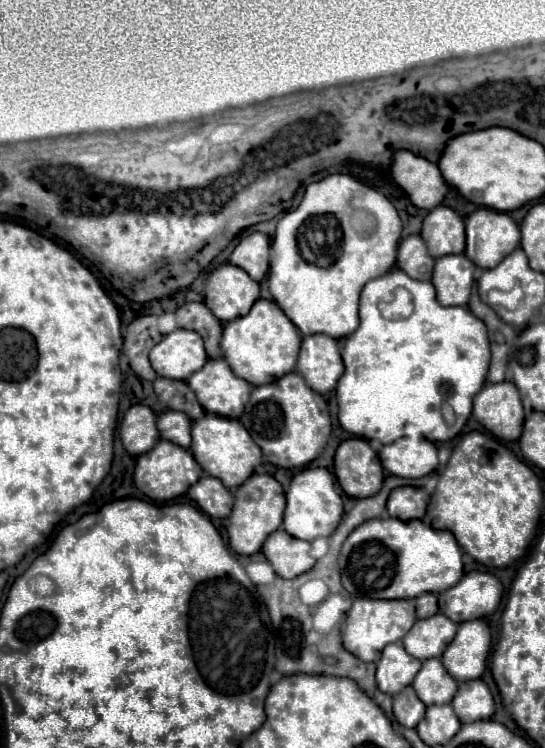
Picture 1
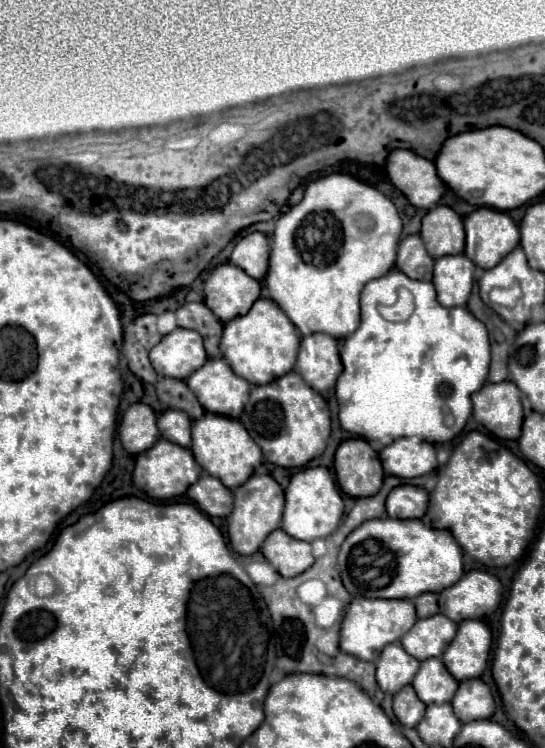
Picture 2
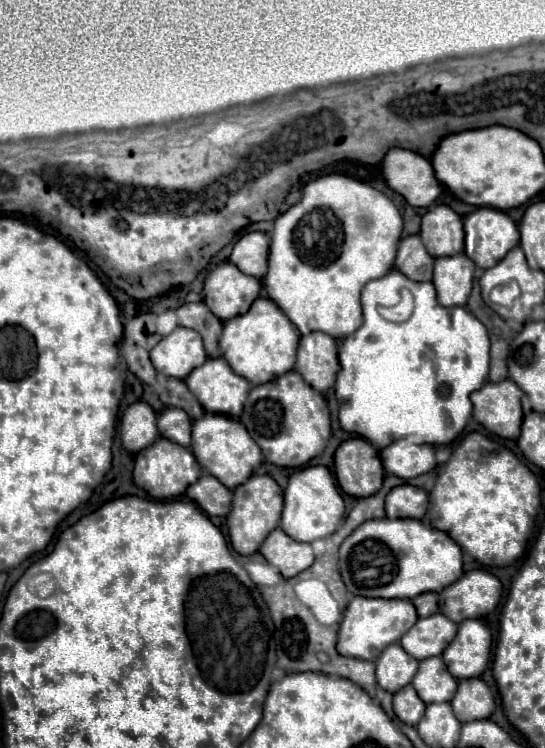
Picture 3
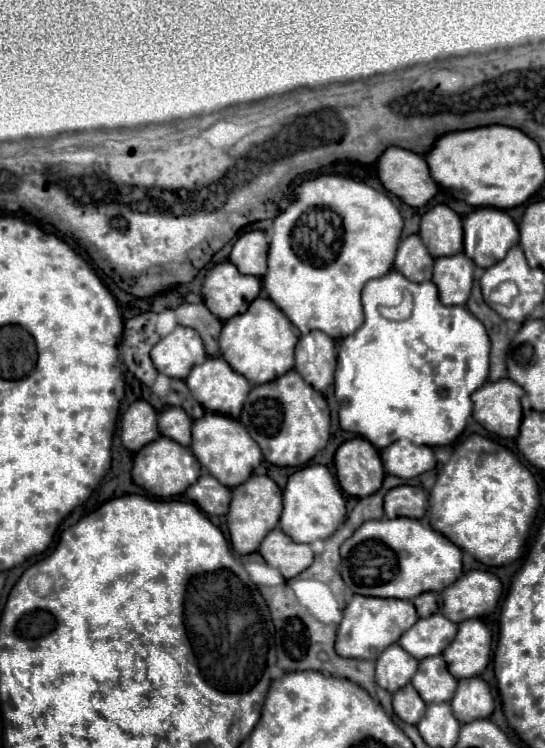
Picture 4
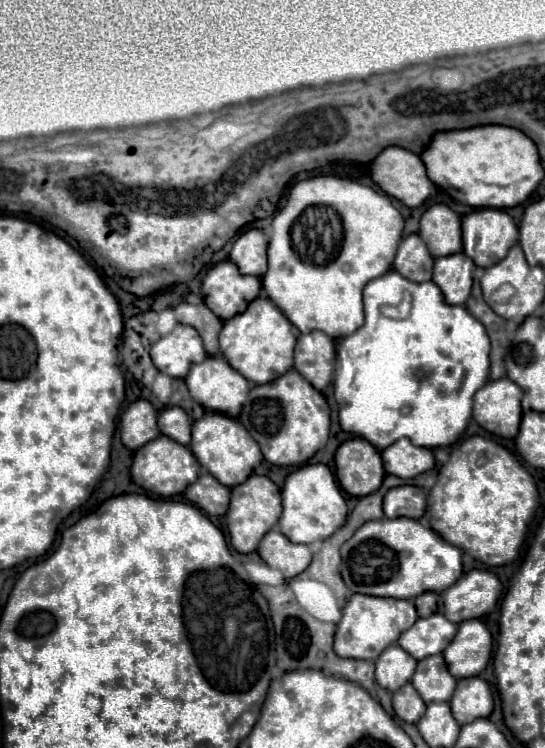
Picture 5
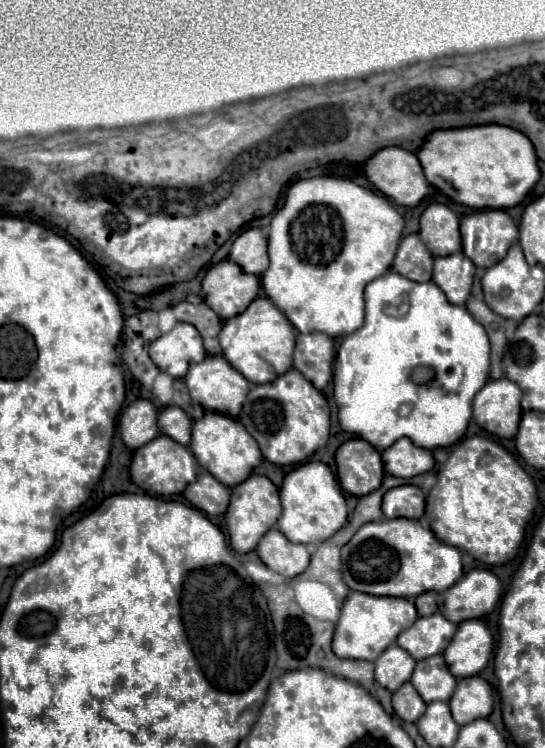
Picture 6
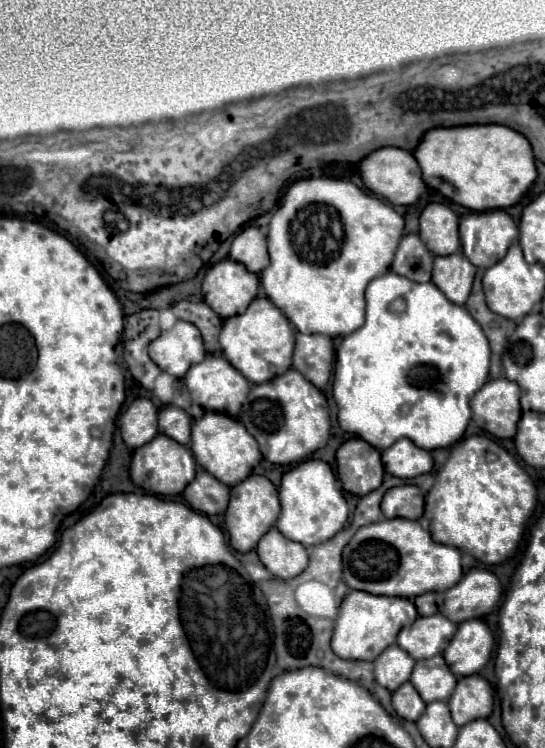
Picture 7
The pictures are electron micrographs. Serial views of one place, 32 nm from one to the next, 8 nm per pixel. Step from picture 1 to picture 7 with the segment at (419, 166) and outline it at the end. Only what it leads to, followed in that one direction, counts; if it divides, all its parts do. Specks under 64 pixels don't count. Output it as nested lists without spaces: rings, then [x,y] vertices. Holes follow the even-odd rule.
[[[378,148],[374,150],[372,154],[368,154],[366,158],[360,160],[358,164],[358,174],[364,182],[364,186],[388,200],[390,204],[414,204],[420,196],[422,190],[426,190],[426,184],[422,182],[422,174],[420,174],[420,168],[418,168],[418,162],[414,160],[414,156],[408,152],[408,150],[402,150],[402,148]]]

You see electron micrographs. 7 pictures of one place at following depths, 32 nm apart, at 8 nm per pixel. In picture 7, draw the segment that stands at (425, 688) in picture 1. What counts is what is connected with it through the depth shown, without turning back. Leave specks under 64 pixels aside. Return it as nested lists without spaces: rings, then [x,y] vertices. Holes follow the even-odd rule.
[[[440,654],[428,660],[418,660],[410,682],[426,704],[434,700],[448,700],[456,688],[456,676],[450,672],[448,664],[444,664]]]

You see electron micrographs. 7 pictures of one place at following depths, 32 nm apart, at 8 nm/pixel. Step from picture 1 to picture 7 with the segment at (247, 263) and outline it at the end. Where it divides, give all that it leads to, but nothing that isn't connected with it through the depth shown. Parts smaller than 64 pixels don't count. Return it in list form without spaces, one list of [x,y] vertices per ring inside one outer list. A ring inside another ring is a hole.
[[[248,226],[238,232],[230,246],[230,258],[242,262],[250,272],[262,272],[268,266],[266,236],[260,228]]]

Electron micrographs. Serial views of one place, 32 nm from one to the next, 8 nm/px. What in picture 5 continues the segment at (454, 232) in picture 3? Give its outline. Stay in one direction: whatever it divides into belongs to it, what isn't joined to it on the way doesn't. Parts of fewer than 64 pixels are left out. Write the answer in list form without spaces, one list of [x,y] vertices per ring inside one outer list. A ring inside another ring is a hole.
[[[432,204],[420,218],[420,238],[434,258],[462,250],[460,216],[446,204]]]

